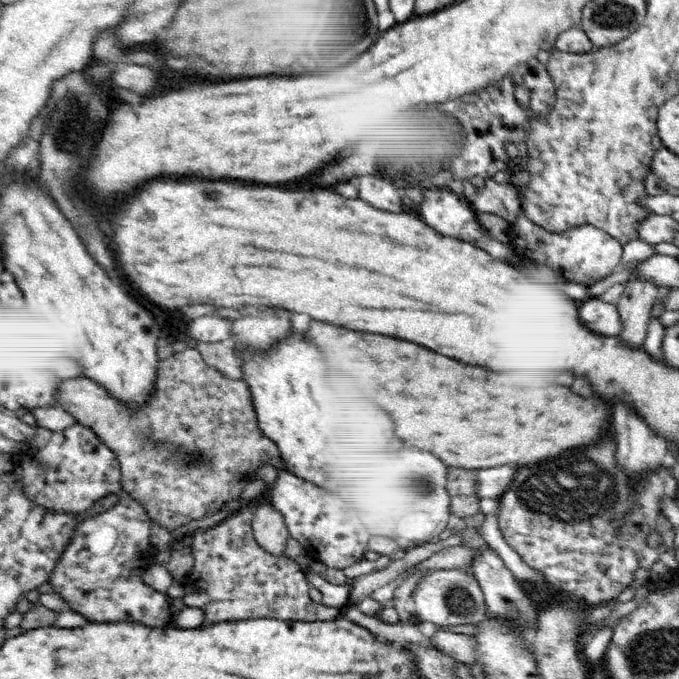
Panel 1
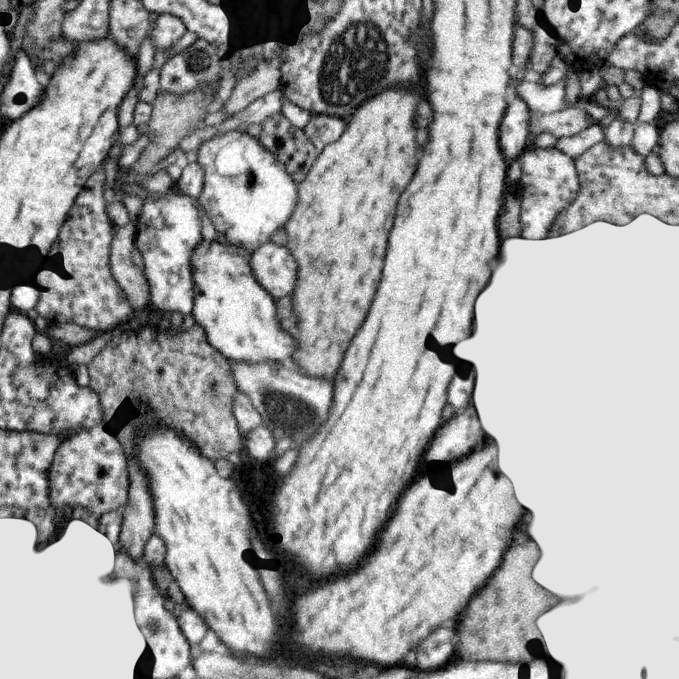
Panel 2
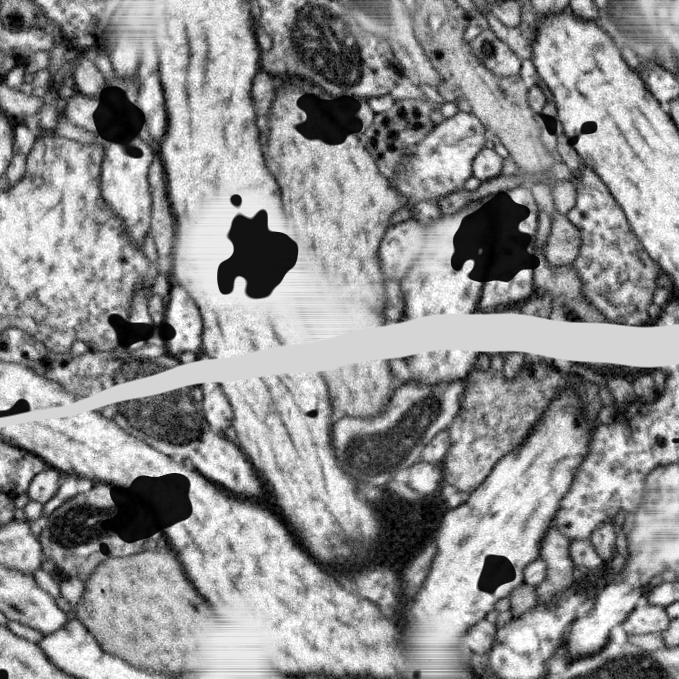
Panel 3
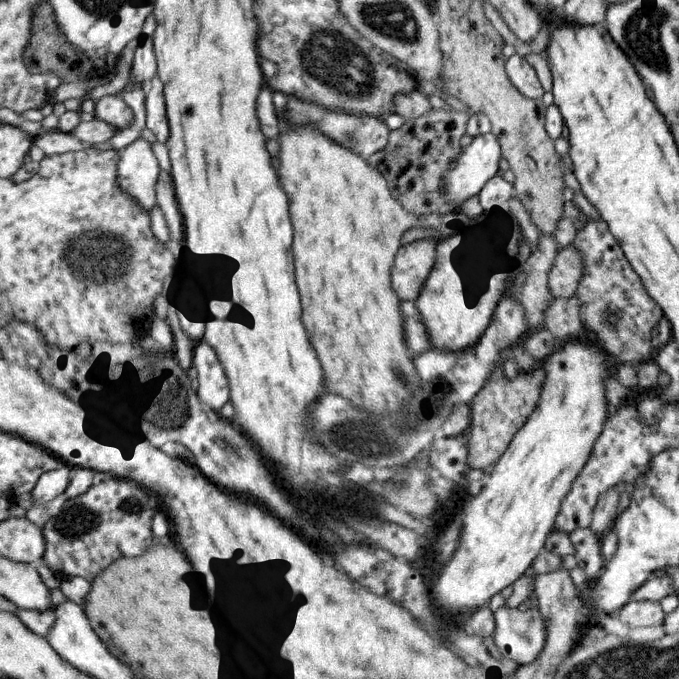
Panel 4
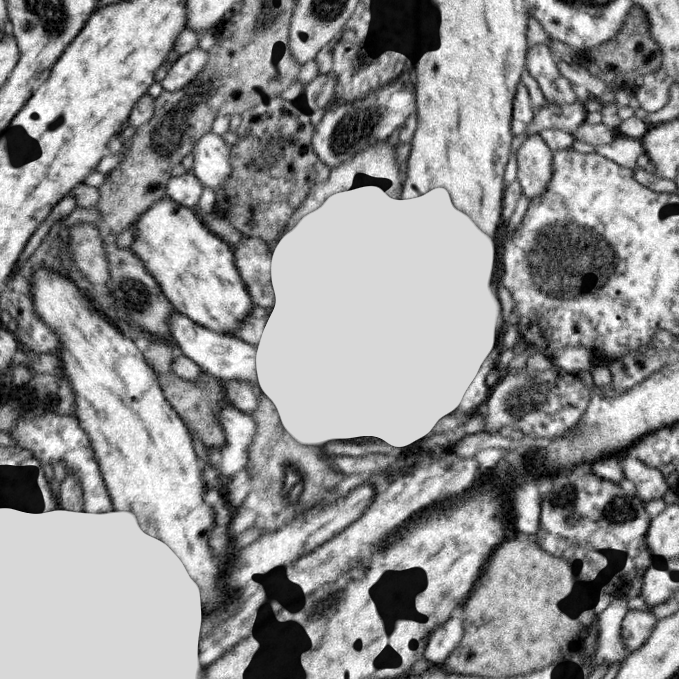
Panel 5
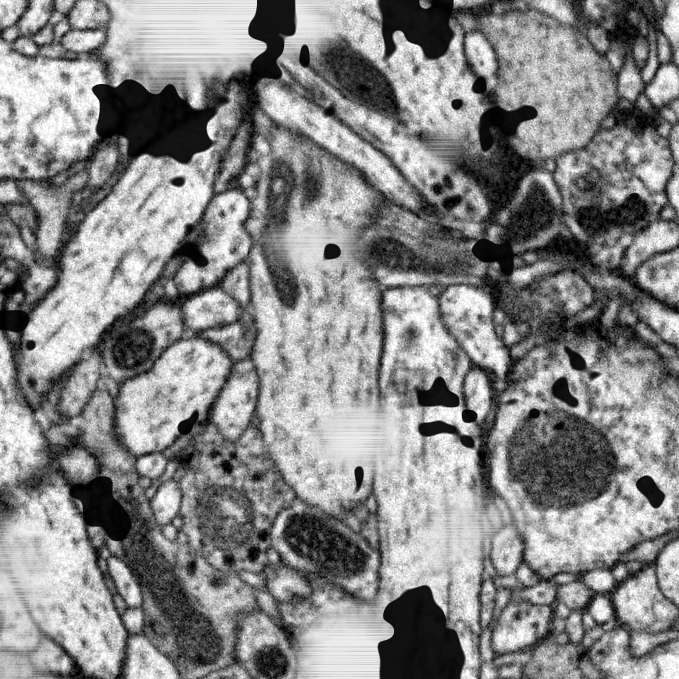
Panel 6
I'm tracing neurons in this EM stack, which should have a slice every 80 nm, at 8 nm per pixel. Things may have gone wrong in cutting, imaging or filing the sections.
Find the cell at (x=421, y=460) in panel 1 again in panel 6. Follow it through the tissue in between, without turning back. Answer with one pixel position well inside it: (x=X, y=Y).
(x=164, y=508)

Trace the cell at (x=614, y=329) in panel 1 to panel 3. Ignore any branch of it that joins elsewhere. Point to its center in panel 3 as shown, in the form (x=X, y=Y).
(x=152, y=102)

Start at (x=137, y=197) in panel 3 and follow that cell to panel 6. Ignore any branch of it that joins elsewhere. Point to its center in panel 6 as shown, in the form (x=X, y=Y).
(x=505, y=552)

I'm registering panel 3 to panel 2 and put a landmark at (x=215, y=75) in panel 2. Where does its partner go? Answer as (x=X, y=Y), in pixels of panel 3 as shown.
(x=470, y=68)

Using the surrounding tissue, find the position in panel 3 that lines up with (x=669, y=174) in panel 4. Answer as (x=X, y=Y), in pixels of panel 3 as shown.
(x=666, y=140)

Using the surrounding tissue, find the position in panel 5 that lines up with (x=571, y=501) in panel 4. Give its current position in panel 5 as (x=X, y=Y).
(x=109, y=503)

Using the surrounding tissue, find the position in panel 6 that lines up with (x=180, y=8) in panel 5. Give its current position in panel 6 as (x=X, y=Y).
(x=111, y=640)

